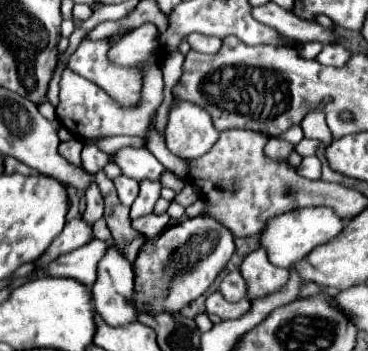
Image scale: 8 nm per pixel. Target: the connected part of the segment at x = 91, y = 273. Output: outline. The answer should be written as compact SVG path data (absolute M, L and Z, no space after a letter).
M92 240L74 252L58 256L58 260L52 260L48 266L44 266L44 270L48 276L72 278L78 280L80 284L92 286L96 280L96 264L104 256L106 248L108 248L106 242Z

